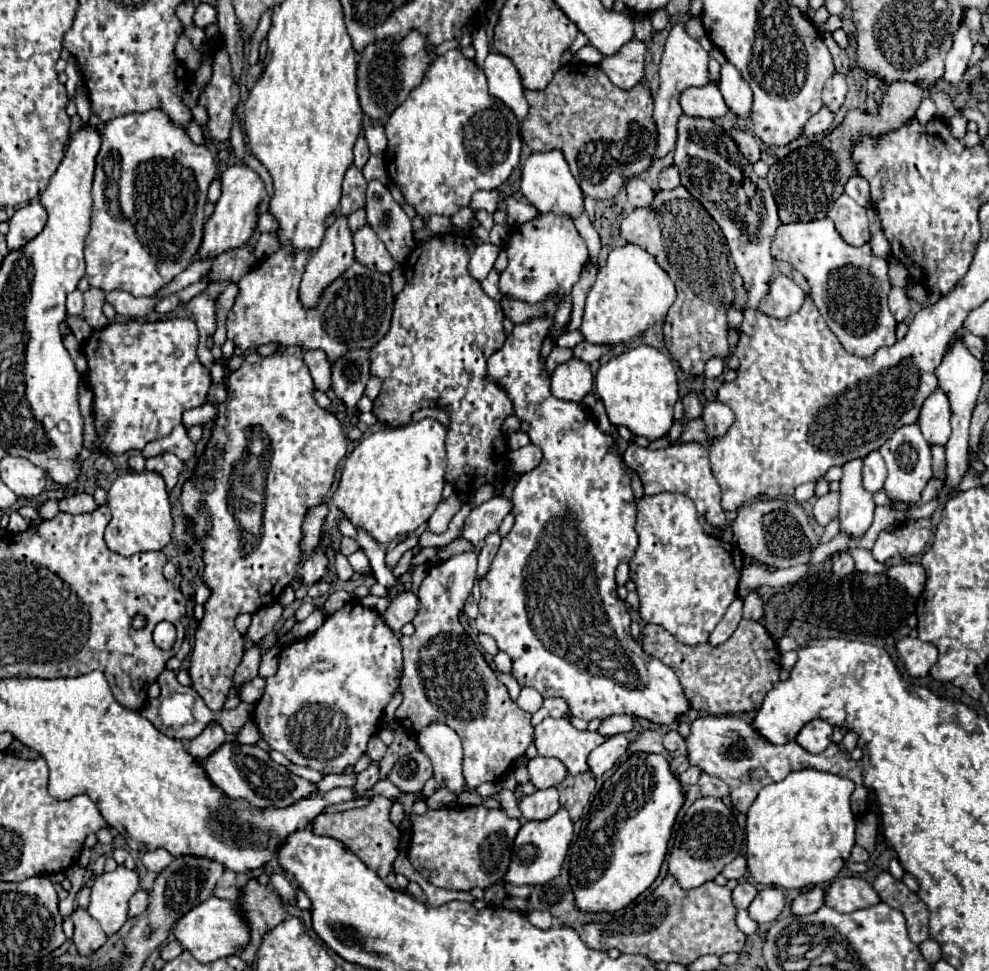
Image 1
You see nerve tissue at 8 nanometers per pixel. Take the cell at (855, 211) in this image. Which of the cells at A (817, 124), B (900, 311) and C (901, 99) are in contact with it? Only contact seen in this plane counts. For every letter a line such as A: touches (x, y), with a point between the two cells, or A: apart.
A: apart
B: apart
C: touches (834, 202)

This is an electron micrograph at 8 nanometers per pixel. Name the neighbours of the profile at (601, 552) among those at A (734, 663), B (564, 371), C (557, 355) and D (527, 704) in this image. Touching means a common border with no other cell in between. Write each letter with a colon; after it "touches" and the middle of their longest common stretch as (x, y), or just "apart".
A: touches (670, 668)
B: touches (560, 398)
C: touches (545, 370)
D: touches (535, 689)

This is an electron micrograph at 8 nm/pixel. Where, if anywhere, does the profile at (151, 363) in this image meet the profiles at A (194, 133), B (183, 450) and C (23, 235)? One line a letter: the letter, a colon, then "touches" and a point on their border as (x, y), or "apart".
A: apart
B: touches (162, 438)
C: apart

